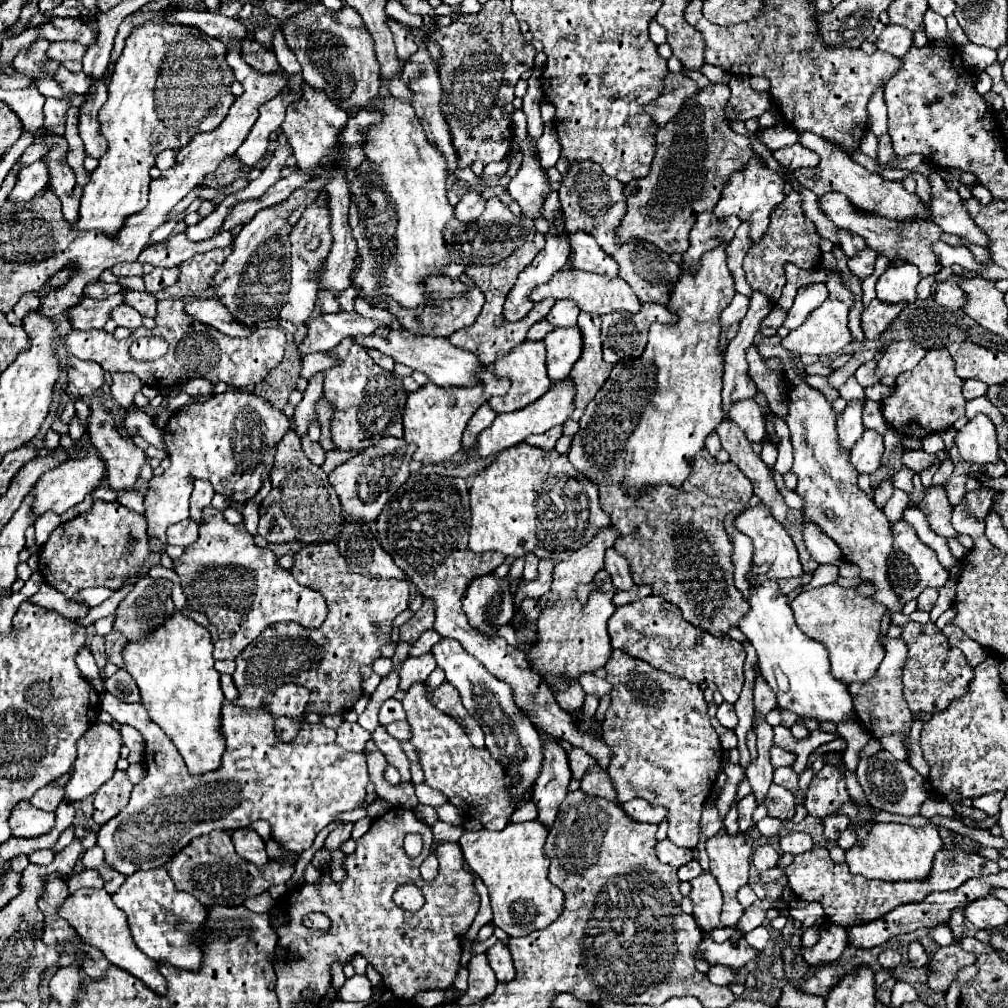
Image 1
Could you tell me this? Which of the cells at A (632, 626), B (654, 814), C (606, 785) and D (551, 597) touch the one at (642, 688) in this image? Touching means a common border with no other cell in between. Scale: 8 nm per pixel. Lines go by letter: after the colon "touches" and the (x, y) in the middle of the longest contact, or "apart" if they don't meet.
A: touches (655, 667)
B: touches (648, 802)
C: touches (613, 785)
D: touches (609, 658)

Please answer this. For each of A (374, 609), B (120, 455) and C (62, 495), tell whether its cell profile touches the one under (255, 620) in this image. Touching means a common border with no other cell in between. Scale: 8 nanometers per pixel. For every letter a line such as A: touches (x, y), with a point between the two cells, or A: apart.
A: touches (293, 621)
B: apart
C: apart

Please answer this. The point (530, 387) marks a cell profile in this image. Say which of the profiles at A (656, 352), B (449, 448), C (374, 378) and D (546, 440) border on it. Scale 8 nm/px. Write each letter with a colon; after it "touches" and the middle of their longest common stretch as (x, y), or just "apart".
A: apart
B: touches (500, 377)
C: apart
D: apart

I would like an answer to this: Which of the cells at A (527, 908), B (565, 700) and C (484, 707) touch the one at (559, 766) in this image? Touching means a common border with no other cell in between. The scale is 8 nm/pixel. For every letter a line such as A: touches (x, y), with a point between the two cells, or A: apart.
A: touches (542, 824)
B: apart
C: touches (541, 766)

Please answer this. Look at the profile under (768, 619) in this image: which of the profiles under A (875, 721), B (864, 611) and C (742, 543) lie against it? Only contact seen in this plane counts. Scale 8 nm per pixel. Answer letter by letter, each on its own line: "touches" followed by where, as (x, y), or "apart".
A: touches (853, 702)
B: touches (821, 642)
C: touches (751, 593)

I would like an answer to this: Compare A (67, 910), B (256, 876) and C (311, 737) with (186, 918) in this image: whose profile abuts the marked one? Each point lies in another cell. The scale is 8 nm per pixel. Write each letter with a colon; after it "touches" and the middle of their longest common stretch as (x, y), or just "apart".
A: touches (131, 933)
B: touches (182, 890)
C: touches (144, 869)

